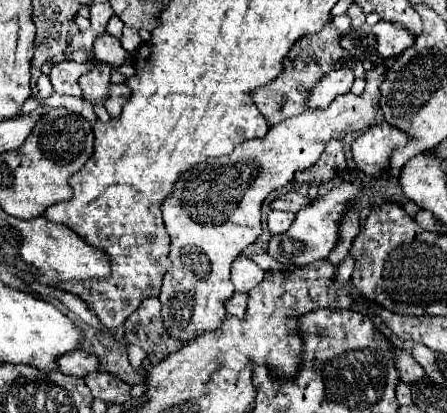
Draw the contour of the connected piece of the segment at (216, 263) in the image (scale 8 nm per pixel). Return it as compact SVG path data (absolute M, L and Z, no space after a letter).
M383 64L367 72L367 86L361 96L345 94L335 98L325 110L305 110L269 128L265 138L245 140L229 156L209 158L193 166L175 182L175 190L163 200L163 220L171 236L171 270L161 286L161 318L167 336L181 344L193 342L199 334L217 330L227 316L225 302L235 288L229 280L231 262L261 236L261 204L277 188L293 180L297 170L313 166L325 146L335 138L357 132L373 124L379 104L379 82Z

